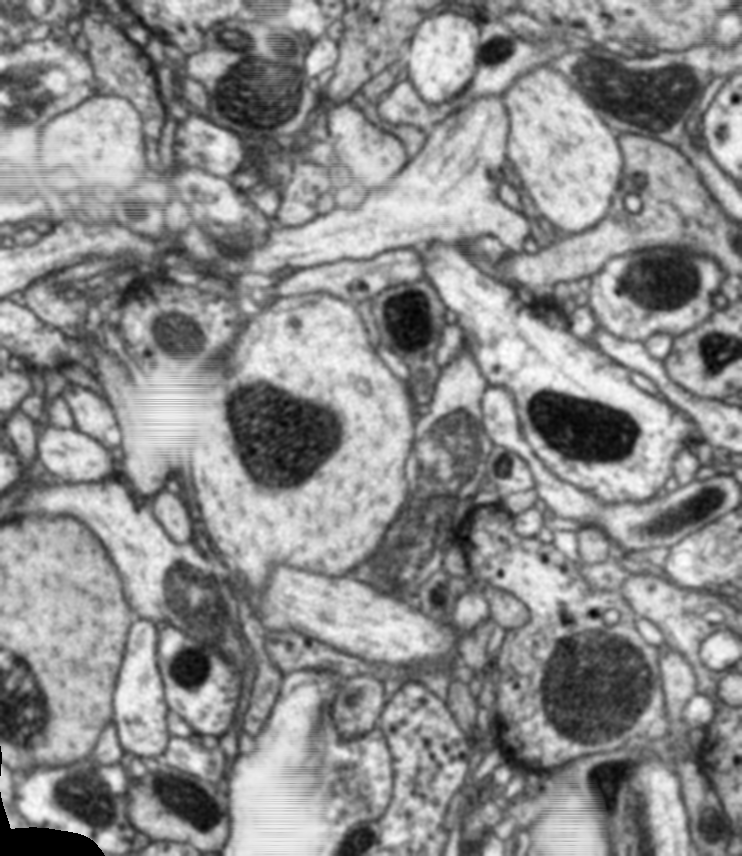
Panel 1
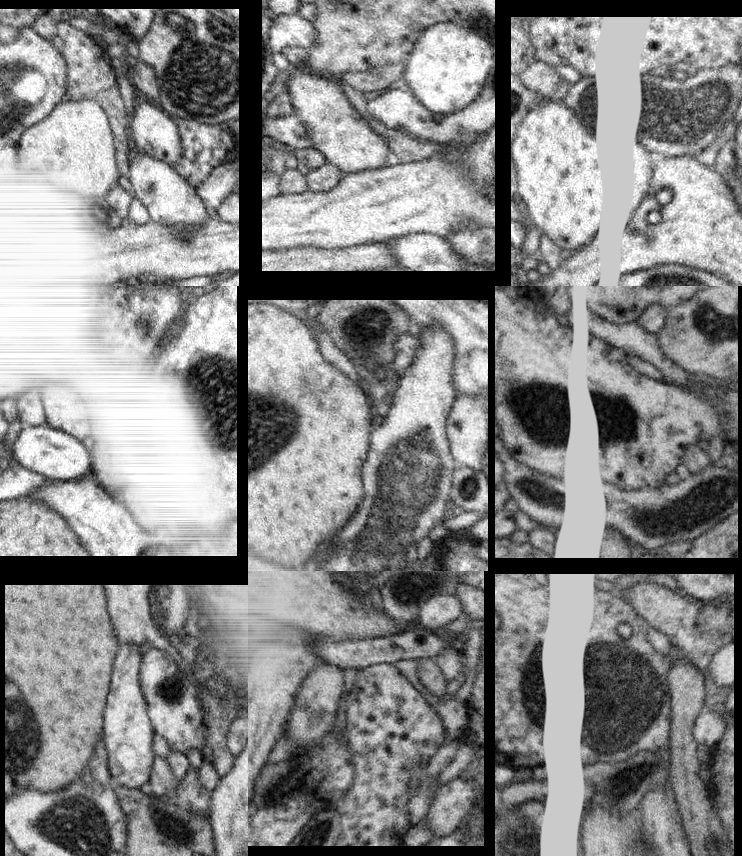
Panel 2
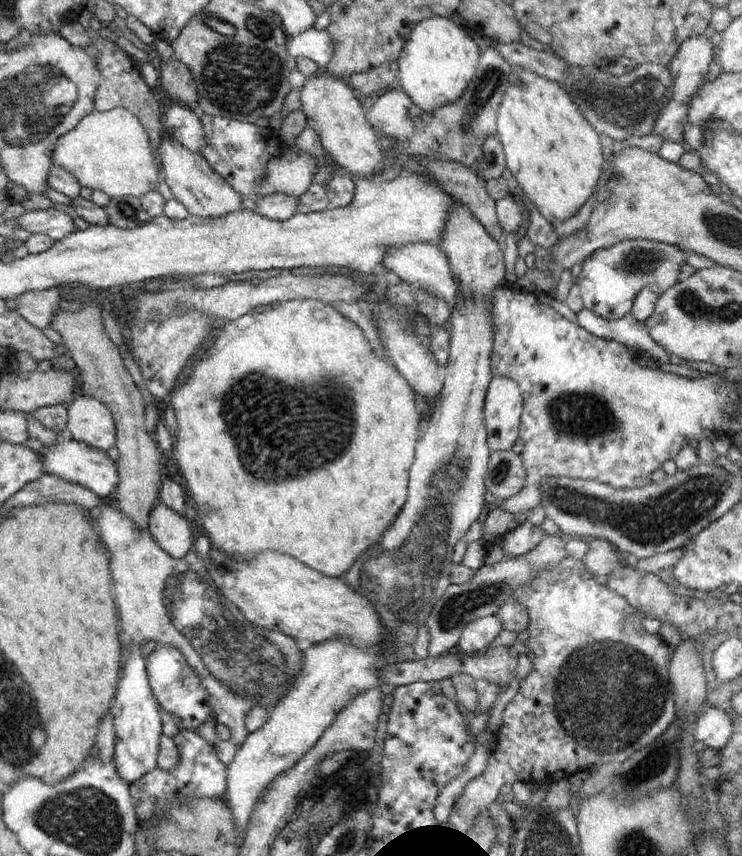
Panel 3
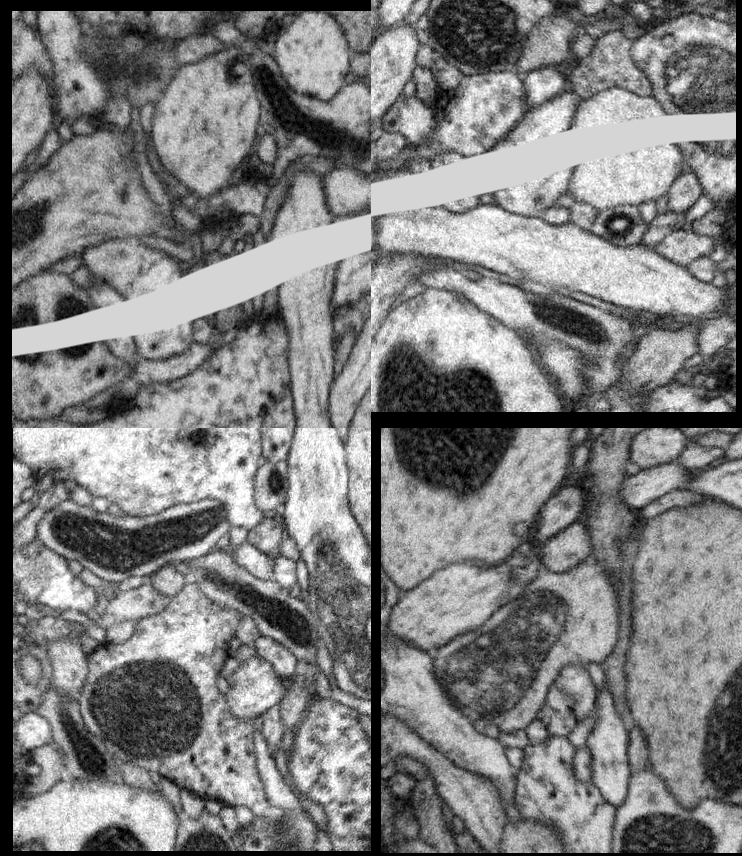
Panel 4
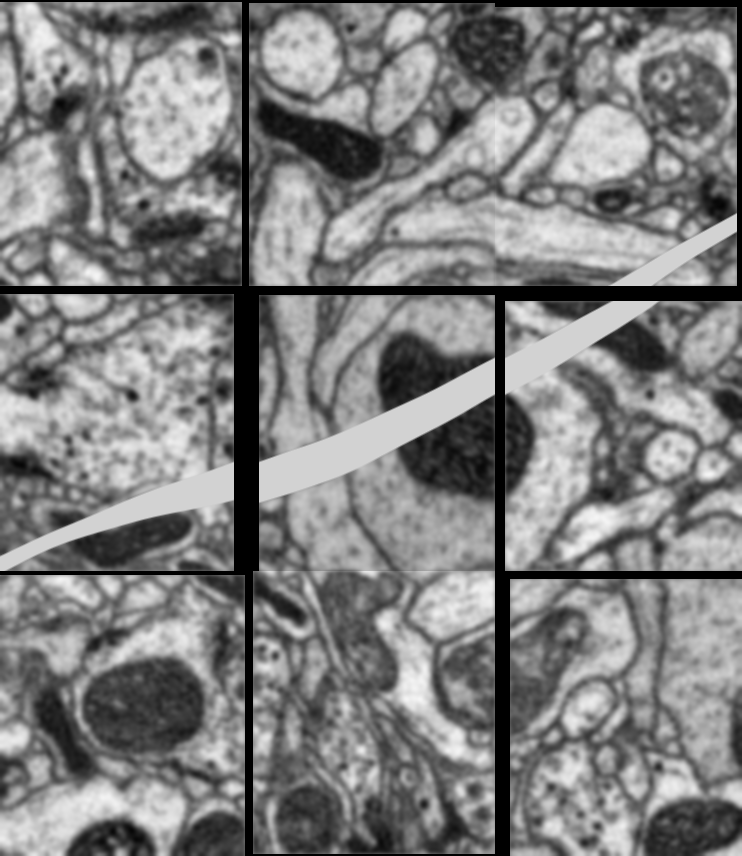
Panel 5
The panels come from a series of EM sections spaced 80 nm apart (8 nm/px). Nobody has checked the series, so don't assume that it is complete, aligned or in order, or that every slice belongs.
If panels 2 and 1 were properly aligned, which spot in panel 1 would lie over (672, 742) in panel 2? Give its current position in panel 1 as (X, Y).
(670, 726)

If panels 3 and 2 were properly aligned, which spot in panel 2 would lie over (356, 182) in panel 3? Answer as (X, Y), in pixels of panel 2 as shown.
(343, 169)

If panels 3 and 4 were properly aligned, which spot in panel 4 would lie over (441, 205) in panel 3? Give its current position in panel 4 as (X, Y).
(321, 189)

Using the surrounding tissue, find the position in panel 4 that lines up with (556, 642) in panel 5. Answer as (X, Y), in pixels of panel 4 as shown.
(530, 630)

